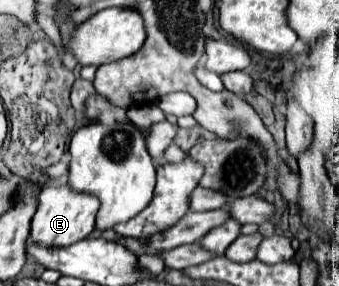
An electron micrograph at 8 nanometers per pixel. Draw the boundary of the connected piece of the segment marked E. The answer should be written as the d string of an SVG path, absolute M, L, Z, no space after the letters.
M47 181L39 193L39 207L31 219L31 239L43 245L71 245L85 239L95 229L95 217L99 211L99 199L91 193L71 191L69 185Z

